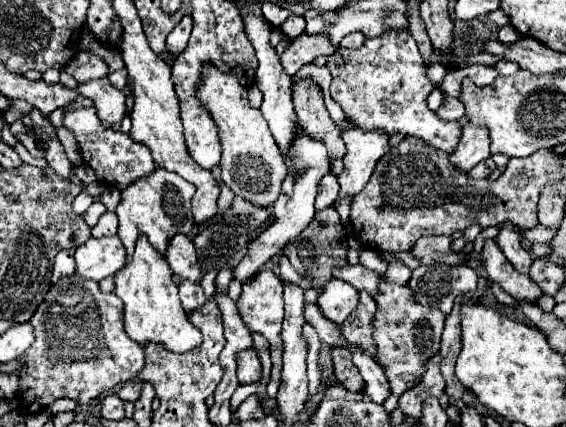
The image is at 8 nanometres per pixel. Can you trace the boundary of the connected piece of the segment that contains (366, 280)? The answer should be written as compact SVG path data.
M347 264L345 268L335 270L333 276L341 278L341 280L353 284L357 290L365 290L369 294L377 294L377 286L381 284L379 274L373 274L373 270L365 270L365 266L361 266L361 264L357 264L357 266Z

